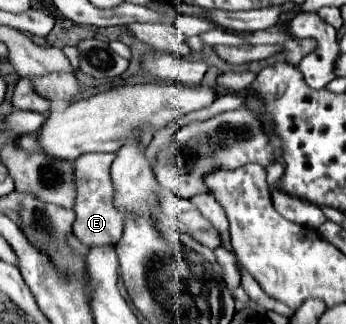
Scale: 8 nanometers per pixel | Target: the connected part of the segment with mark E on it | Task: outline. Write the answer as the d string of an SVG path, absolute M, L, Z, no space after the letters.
M86 153L76 159L76 221L74 221L74 235L86 247L100 247L100 245L116 245L122 237L124 229L124 215L114 207L114 185L110 179L110 165L114 161L114 153Z

